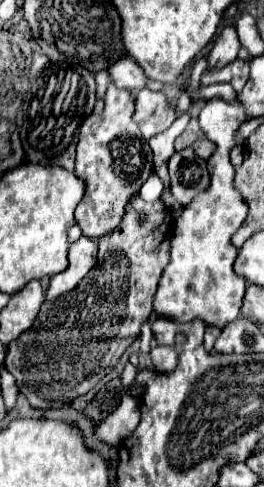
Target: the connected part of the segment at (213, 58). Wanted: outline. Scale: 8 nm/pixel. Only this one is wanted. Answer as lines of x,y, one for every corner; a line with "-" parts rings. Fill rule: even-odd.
233,25
223,27
221,33
219,33
219,37
217,37
215,43
213,43
213,49
211,49
209,55
207,55
207,71
211,71
211,69
221,69
221,67
225,67
227,63
231,63
233,59
237,59
239,49
241,49
241,45
239,45
235,27
233,27

